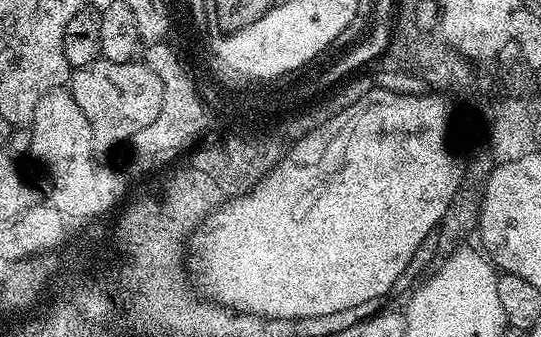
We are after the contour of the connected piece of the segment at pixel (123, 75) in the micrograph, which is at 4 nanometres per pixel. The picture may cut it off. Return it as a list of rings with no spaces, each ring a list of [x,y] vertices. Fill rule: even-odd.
[[[99,59],[90,65],[85,65],[71,72],[68,90],[74,97],[77,106],[84,111],[85,118],[91,124],[95,143],[99,150],[110,149],[121,141],[129,142],[136,135],[136,131],[144,131],[156,115],[160,115],[160,107],[164,103],[164,83],[160,83],[160,75],[152,71],[150,66],[135,59],[124,63],[112,63]]]

